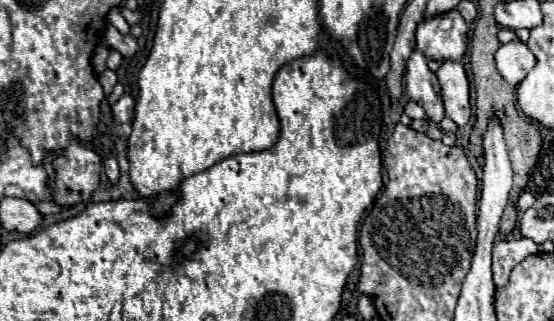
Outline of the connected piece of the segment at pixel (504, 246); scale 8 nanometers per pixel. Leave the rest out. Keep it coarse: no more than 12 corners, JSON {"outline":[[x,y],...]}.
{"outline":[[522,237],[495,239],[493,281],[505,285],[511,269],[537,253],[537,245]]}

